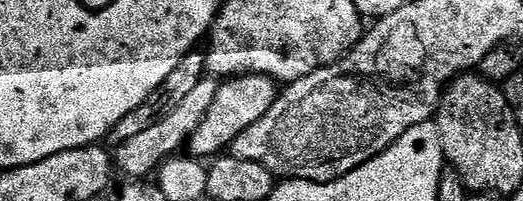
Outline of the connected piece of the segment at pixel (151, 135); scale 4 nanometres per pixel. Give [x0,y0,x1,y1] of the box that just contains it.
[114,78,218,178]

